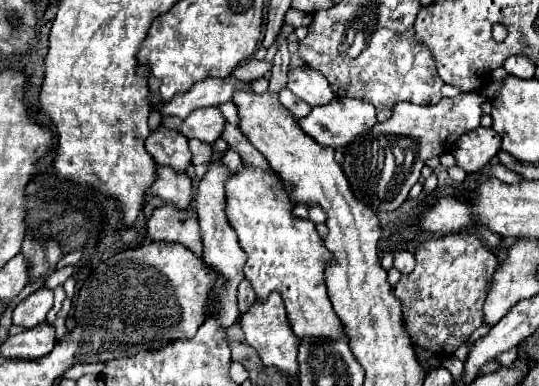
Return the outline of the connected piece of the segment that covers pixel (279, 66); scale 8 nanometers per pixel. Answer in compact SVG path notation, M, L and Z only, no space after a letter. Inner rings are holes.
M284 24L282 26L282 38L280 38L280 48L278 48L278 52L276 52L276 56L274 56L274 66L272 66L272 70L270 70L270 92L280 92L280 90L284 90L286 88L286 84L288 84L288 78L286 78L286 72L288 72L288 62L290 62L290 52L288 52L288 44L286 44L286 38L288 38L288 34L292 34L294 32L294 28L292 26L288 26L288 24Z

